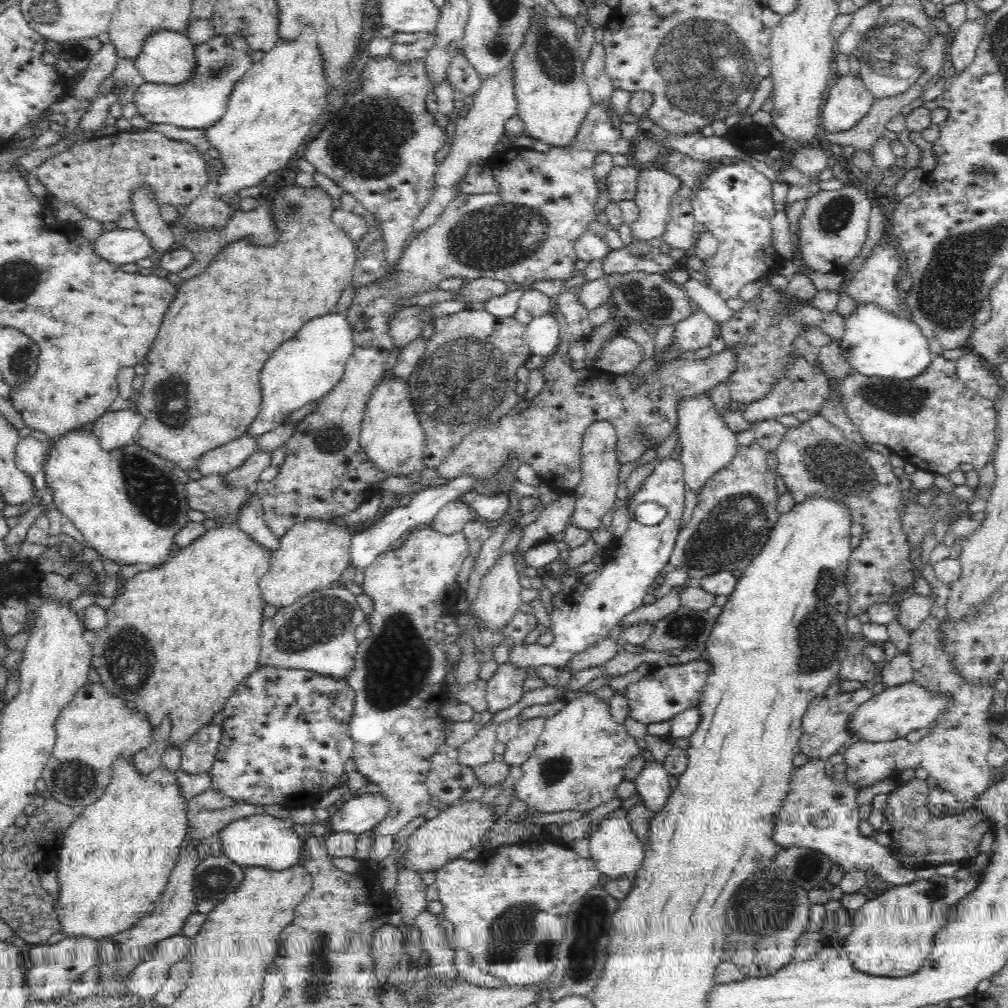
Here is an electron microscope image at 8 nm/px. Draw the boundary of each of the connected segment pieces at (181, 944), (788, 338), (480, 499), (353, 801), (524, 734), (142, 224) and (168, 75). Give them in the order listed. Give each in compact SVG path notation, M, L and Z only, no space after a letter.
M180 934L160 940L160 942L149 947L149 959L142 962L130 972L129 983L125 986L125 988L128 989L128 991L126 991L127 996L136 996L140 998L140 1000L152 1004L154 994L156 994L158 988L164 985L168 979L170 967L178 963L180 960L183 960L183 958L188 955L191 942L192 939Z
M765 286L764 293L748 306L735 312L720 326L721 336L725 344L734 344L741 341L746 343L737 358L737 367L734 373L726 380L731 399L742 404L751 404L762 399L770 390L771 385L783 374L783 367L794 358L793 340L802 335L802 324L817 326L825 332L831 340L841 340L844 334L845 318L838 311L824 312L811 304L800 307L793 315L778 315L778 310L784 304L790 304L791 298L786 294L774 292Z
M469 491L462 496L462 502L469 505L474 512L478 512L482 518L490 518L490 522L496 522L503 518L507 510L512 509L515 499L507 492L495 494L494 498L488 498L488 493L479 494L477 491Z
M380 792L348 796L344 807L328 823L329 831L350 832L356 836L370 834L387 815L387 806L387 799Z
M544 717L521 721L515 737L507 743L503 761L509 766L521 766L534 750L544 725Z
M140 186L132 194L133 214L139 228L150 239L151 247L157 255L168 252L174 244L174 235L170 226L160 215L160 204L147 194L146 186Z
M154 31L142 44L141 52L134 60L138 72L146 83L182 84L194 74L197 60L194 59L195 44L181 31Z

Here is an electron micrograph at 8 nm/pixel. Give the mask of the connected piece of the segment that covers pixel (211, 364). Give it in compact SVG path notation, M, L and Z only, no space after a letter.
M296 183L286 184L286 186L278 190L270 206L272 223L276 227L276 242L274 244L258 246L252 244L249 238L246 237L240 238L236 242L230 242L230 244L220 248L218 254L212 258L212 262L202 272L198 272L196 276L188 278L188 280L184 280L184 282L180 282L176 286L176 296L172 298L172 302L166 308L160 328L158 328L158 332L154 336L154 343L147 353L150 364L148 364L148 370L143 376L142 394L132 400L143 419L134 442L141 444L146 450L150 450L150 452L165 459L173 467L188 470L188 468L196 469L200 458L209 450L224 446L230 440L234 440L246 433L246 430L251 426L251 423L261 410L261 386L258 384L258 374L260 374L264 362L268 360L270 352L274 348L278 348L282 342L290 340L304 326L304 322L308 322L308 320L312 320L316 316L334 313L340 296L352 284L353 270L360 258L356 245L354 245L356 242L347 236L344 230L336 226L335 222L332 222L332 215L337 205L338 203L317 184L310 186L310 188L298 186Z

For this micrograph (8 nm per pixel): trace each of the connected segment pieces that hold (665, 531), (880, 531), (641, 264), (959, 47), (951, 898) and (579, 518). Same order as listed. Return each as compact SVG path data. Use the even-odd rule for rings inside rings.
M678 458L666 459L664 464L658 463L636 492L629 506L629 527L619 536L618 546L606 560L606 564L597 571L590 572L580 578L579 585L567 594L566 606L553 609L550 615L554 640L548 646L534 643L518 645L511 648L508 663L518 669L535 670L539 666L552 666L560 669L570 662L579 652L586 650L590 644L603 641L612 628L627 614L642 606L642 598L658 572L669 563L670 552L678 536L678 528L682 521L682 507L684 505L684 477L682 464ZM656 502L664 507L665 516L657 526L649 527L636 522L634 510L640 504Z
M820 414L789 428L775 453L779 462L776 472L792 492L796 506L817 495L846 504L851 509L853 522L862 524L861 542L851 554L847 568L849 615L862 614L873 604L889 602L894 588L912 584L912 547L901 523L906 503L888 457L846 440L838 428Z
M637 241L619 249L610 249L604 254L601 262L603 277L611 274L626 273L661 273L681 265L668 254L662 254L659 248L652 247L646 242Z
M984 14L976 20L966 20L955 32L953 41L948 52L952 58L952 64L957 72L969 70L972 60L974 60L979 41L983 39L983 33L987 26L988 17L991 14Z
M976 875L966 880L956 880L953 877L932 876L928 880L915 879L914 883L893 887L882 896L867 900L867 902L853 916L854 925L851 929L846 950L855 971L866 975L899 978L914 975L922 964L926 963L934 944L936 933L950 922L955 905L975 891L978 885Z
M594 422L583 435L580 448L581 482L569 494L573 496L575 507L571 522L578 528L590 531L600 527L602 516L614 507L619 487L620 464L616 460L616 432L608 422Z

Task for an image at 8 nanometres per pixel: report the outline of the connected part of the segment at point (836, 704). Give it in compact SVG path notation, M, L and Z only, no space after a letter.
M838 675L834 677L830 686L821 695L815 696L806 709L802 721L803 733L797 744L798 749L793 760L794 766L804 766L810 759L823 760L826 763L831 756L844 750L852 740L852 735L847 728L847 721L851 719L859 705L864 704L874 695L874 691L866 687L841 693L840 678Z

